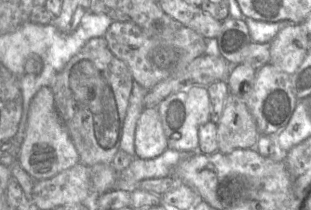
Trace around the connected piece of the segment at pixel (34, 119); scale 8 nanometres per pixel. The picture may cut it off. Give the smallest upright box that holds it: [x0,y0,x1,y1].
[18,87,80,180]

